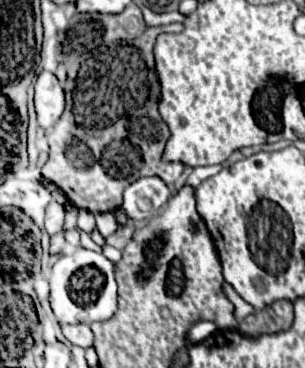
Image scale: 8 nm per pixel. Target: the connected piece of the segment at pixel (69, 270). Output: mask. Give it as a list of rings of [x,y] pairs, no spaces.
[[[78,249],[70,255],[62,255],[54,267],[50,277],[50,307],[58,319],[58,323],[96,323],[110,319],[116,309],[116,279],[114,279],[114,263],[106,259],[102,253],[94,253],[88,249]]]

